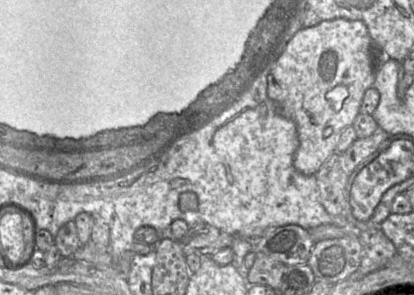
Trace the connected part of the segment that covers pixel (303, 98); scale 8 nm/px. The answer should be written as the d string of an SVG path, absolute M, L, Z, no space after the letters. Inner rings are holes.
M336 18L299 30L287 44L268 77L267 95L275 102L278 113L292 120L297 128L299 146L293 165L304 175L315 175L322 164L337 150L342 131L353 125L365 91L375 80L376 61L373 42L361 20Z

